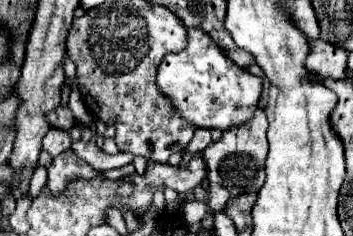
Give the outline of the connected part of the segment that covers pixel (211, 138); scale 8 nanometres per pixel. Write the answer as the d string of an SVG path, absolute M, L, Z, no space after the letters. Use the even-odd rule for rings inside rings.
M197 128L193 140L187 144L185 150L191 152L191 154L199 154L199 152L203 152L209 144L217 142L217 140L221 138L221 134L223 134L223 132L219 132L217 128L215 128L215 130L213 130L213 128Z

